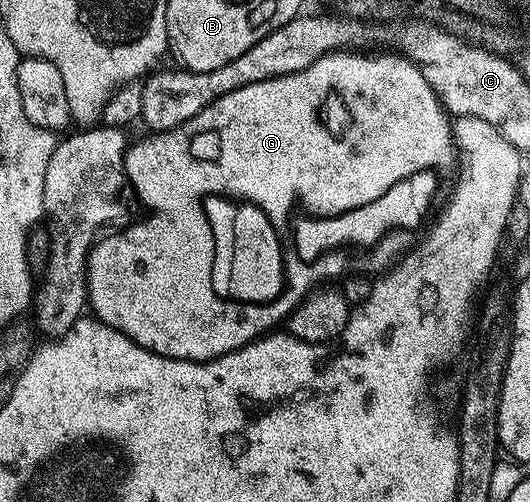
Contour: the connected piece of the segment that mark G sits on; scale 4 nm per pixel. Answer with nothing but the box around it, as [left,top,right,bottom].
[86,52,456,362]

